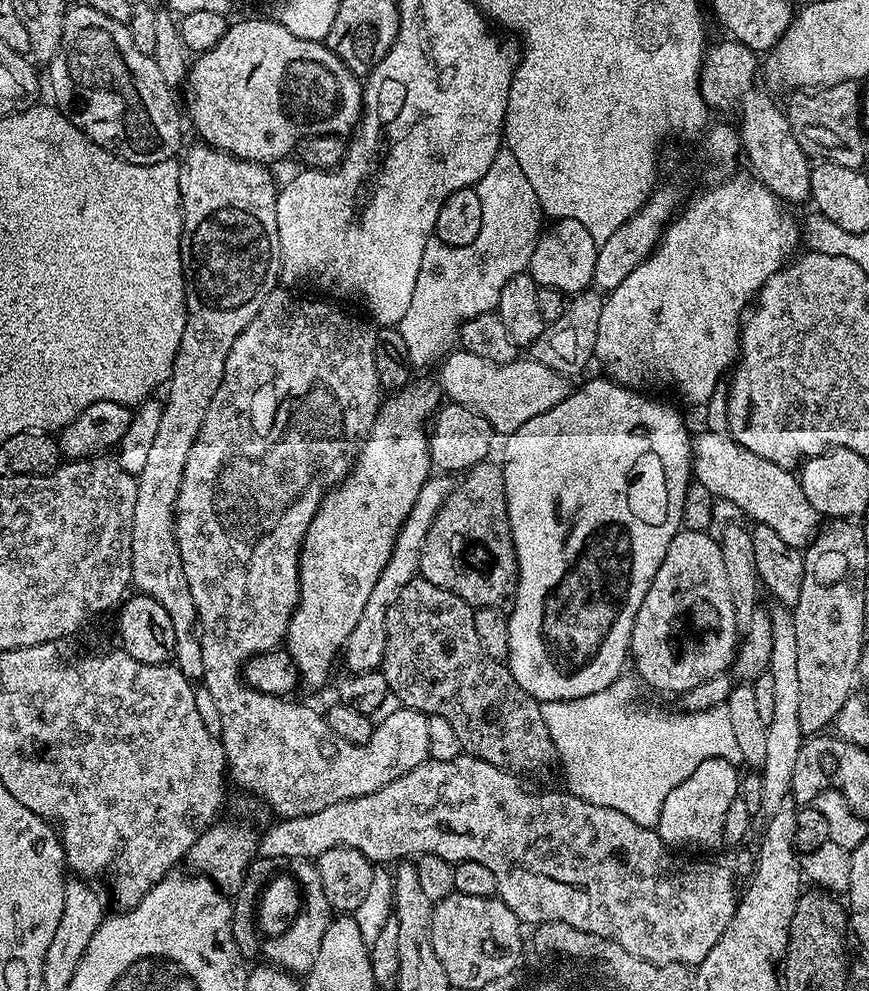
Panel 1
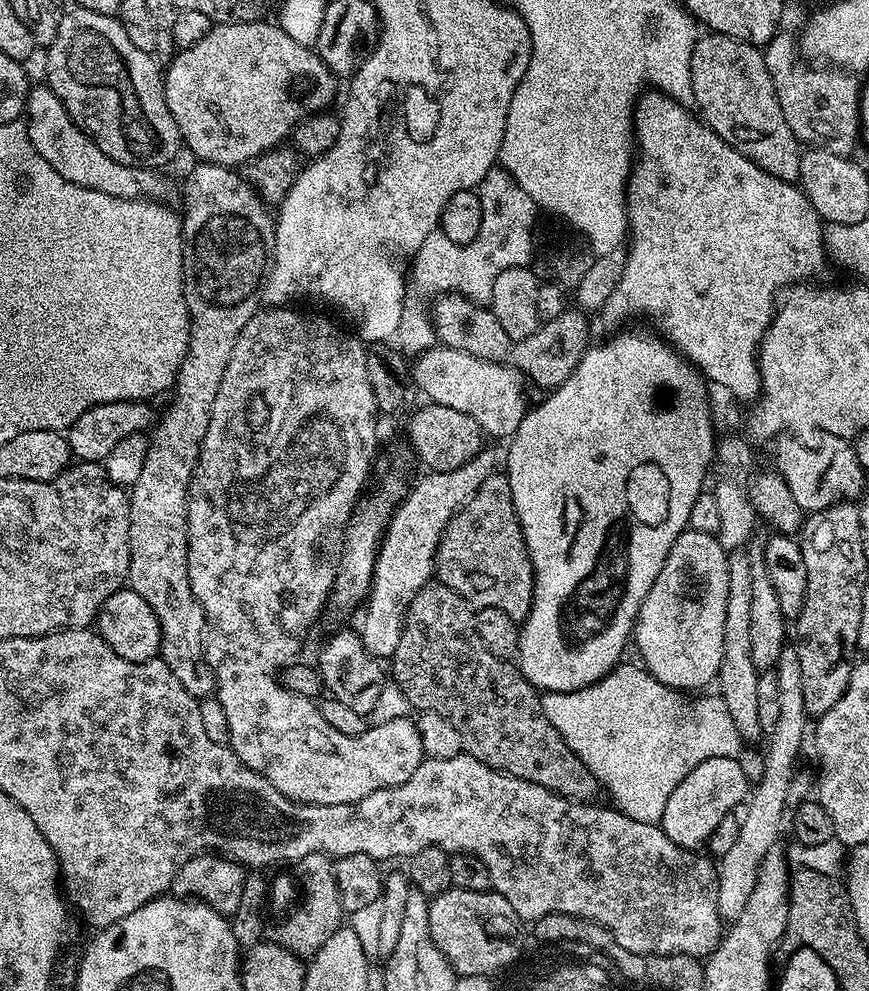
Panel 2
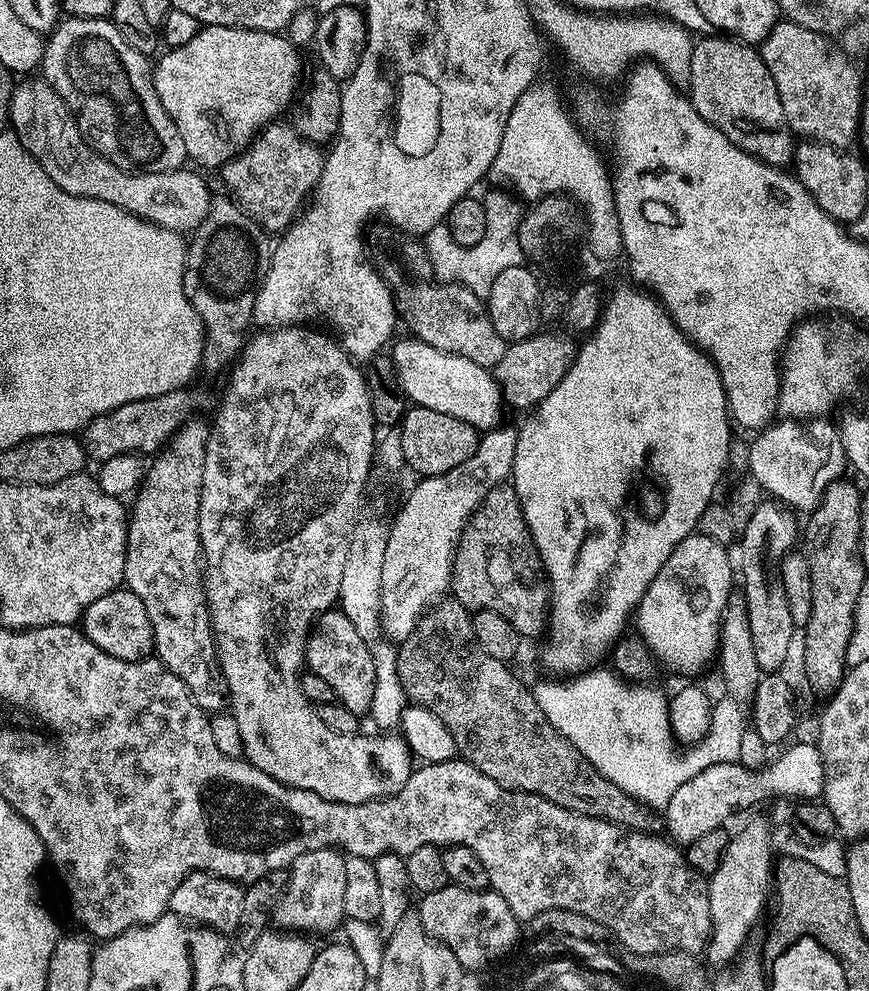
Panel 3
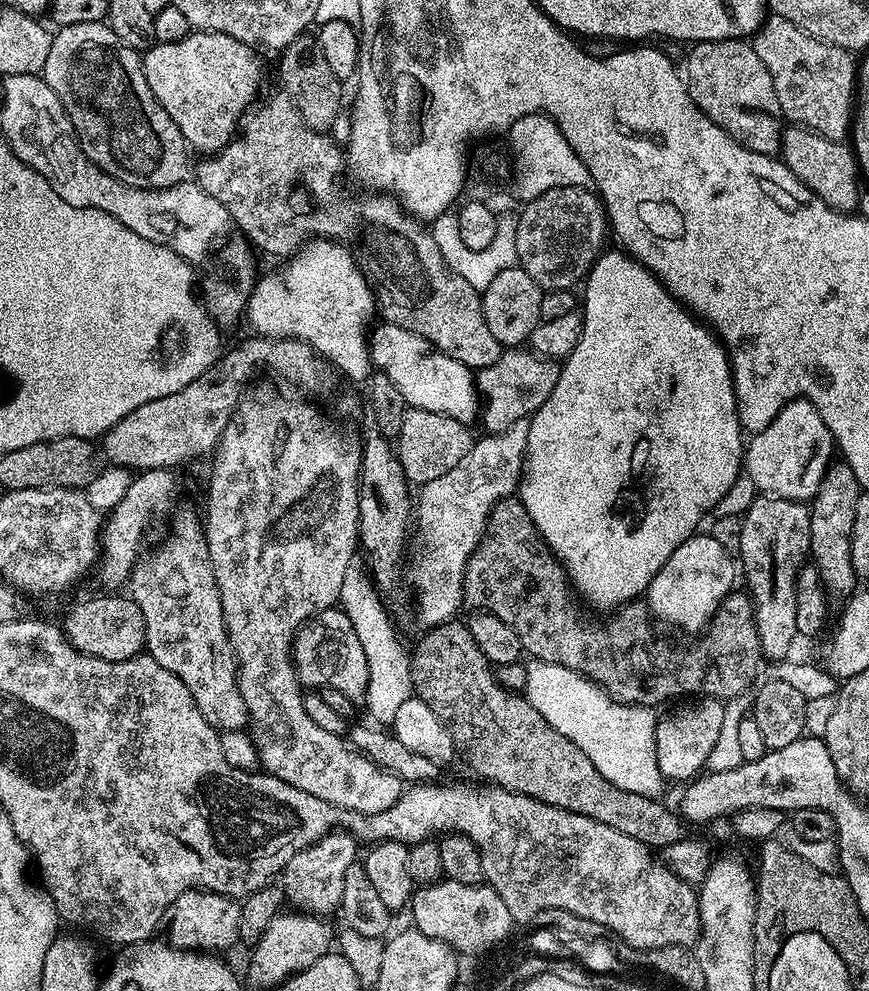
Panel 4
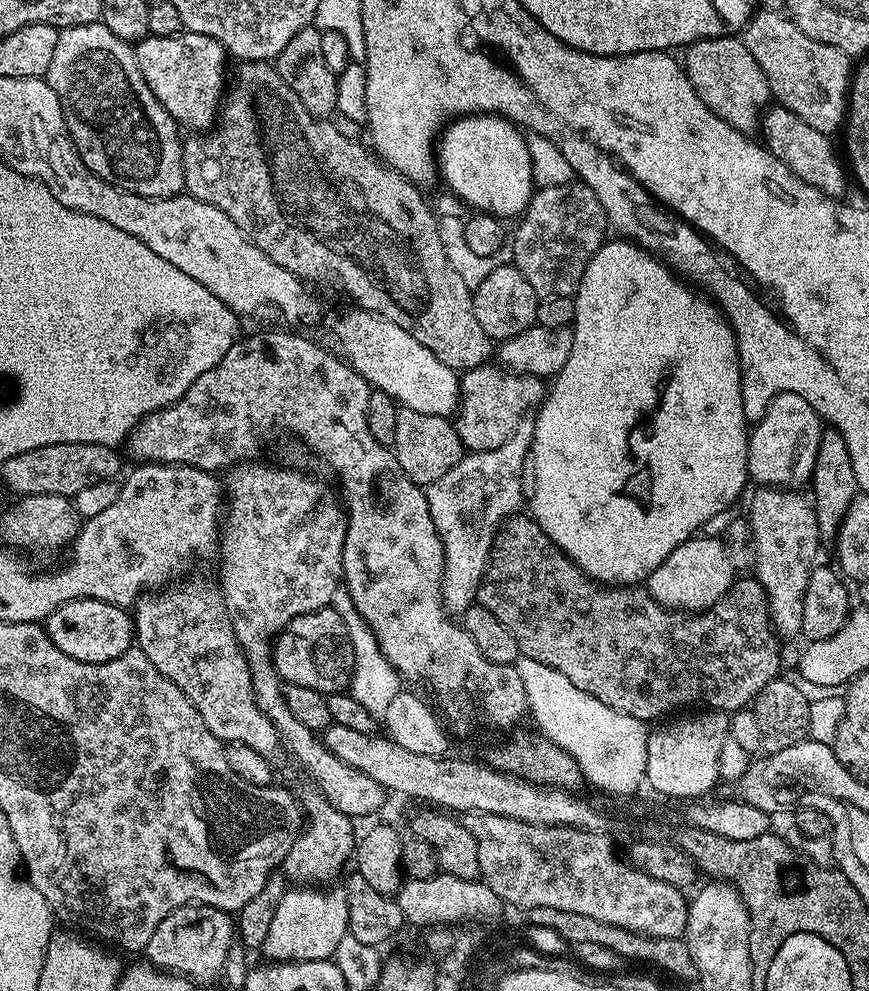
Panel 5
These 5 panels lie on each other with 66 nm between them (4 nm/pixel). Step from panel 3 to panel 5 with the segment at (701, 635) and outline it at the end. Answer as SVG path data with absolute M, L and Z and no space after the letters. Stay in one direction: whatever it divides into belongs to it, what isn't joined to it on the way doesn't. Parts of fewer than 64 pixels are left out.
M700 534L688 540L678 550L648 575L652 596L663 608L674 608L682 612L702 612L705 608L714 606L728 593L734 583L734 565L728 555L723 539L712 539Z

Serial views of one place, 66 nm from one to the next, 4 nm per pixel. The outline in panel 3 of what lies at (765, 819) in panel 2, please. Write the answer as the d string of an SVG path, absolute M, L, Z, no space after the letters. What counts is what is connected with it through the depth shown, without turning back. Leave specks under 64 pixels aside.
M752 820L737 836L735 833L728 841L726 854L722 854L722 862L718 862L718 870L714 870L714 874L707 877L712 923L712 933L706 949L709 965L731 965L745 951L744 943L747 942L752 926L764 906L764 899L767 896L769 899L770 885L774 880L774 859L772 860L769 825L764 820L763 822Z

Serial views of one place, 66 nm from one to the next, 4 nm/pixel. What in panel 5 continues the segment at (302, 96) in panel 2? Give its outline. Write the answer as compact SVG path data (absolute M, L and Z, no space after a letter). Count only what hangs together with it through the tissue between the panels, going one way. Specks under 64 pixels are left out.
M181 30L176 36L147 35L136 41L134 51L146 86L150 86L154 98L162 102L177 125L192 128L188 130L208 130L215 125L222 111L222 93L226 88L226 53L218 41L206 34Z

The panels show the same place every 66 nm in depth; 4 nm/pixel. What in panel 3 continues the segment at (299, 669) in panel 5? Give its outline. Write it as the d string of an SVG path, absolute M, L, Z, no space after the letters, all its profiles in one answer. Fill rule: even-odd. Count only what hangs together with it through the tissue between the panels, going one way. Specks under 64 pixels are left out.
M329 610L321 614L308 634L304 645L304 658L307 671L318 674L334 689L337 701L344 705L350 714L364 718L369 715L375 694L375 660L371 650L362 638L354 633L354 623L341 610ZM328 632L347 632L337 640L328 640Z

